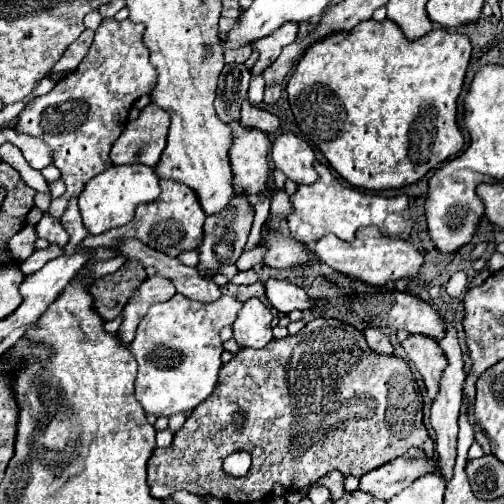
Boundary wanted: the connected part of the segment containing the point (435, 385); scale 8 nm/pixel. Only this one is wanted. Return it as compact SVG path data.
M412 334L406 342L402 342L402 348L406 350L408 358L422 374L424 384L428 388L428 396L430 400L434 400L440 390L440 378L444 374L444 368L448 366L442 348L438 346L436 340L428 336L416 336L416 334Z

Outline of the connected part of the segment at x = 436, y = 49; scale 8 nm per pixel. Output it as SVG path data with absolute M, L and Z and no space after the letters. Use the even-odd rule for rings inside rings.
M368 20L364 24L358 24L354 28L354 32L340 32L336 36L328 36L328 40L322 40L320 44L312 44L312 48L308 48L308 52L300 58L300 64L296 66L286 92L290 98L290 108L296 116L296 122L302 130L302 134L314 142L318 146L318 150L324 154L324 158L330 162L330 166L352 186L356 188L364 188L364 190L390 190L390 188L404 188L410 184L416 184L422 176L426 176L430 170L434 170L438 164L446 162L448 158L456 156L462 148L464 148L464 136L458 128L456 122L456 104L458 104L458 96L462 92L462 84L464 84L464 76L466 76L466 68L470 62L470 54L472 54L472 44L464 34L452 34L452 32L444 32L444 28L436 28L430 34L422 36L416 42L408 42L408 38L402 34L402 30L390 22L376 22L376 20Z

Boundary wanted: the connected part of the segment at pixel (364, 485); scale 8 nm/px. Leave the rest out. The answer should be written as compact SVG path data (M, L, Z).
M410 450L400 460L392 460L392 464L384 464L384 468L376 468L376 472L368 472L360 478L360 492L372 494L378 500L390 500L396 492L402 492L422 474L434 472L436 462L428 460L424 452Z

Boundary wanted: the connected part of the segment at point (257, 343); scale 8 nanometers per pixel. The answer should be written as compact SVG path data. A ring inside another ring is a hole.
M250 298L244 302L238 312L234 328L234 340L244 348L264 348L272 340L272 312L258 298Z

